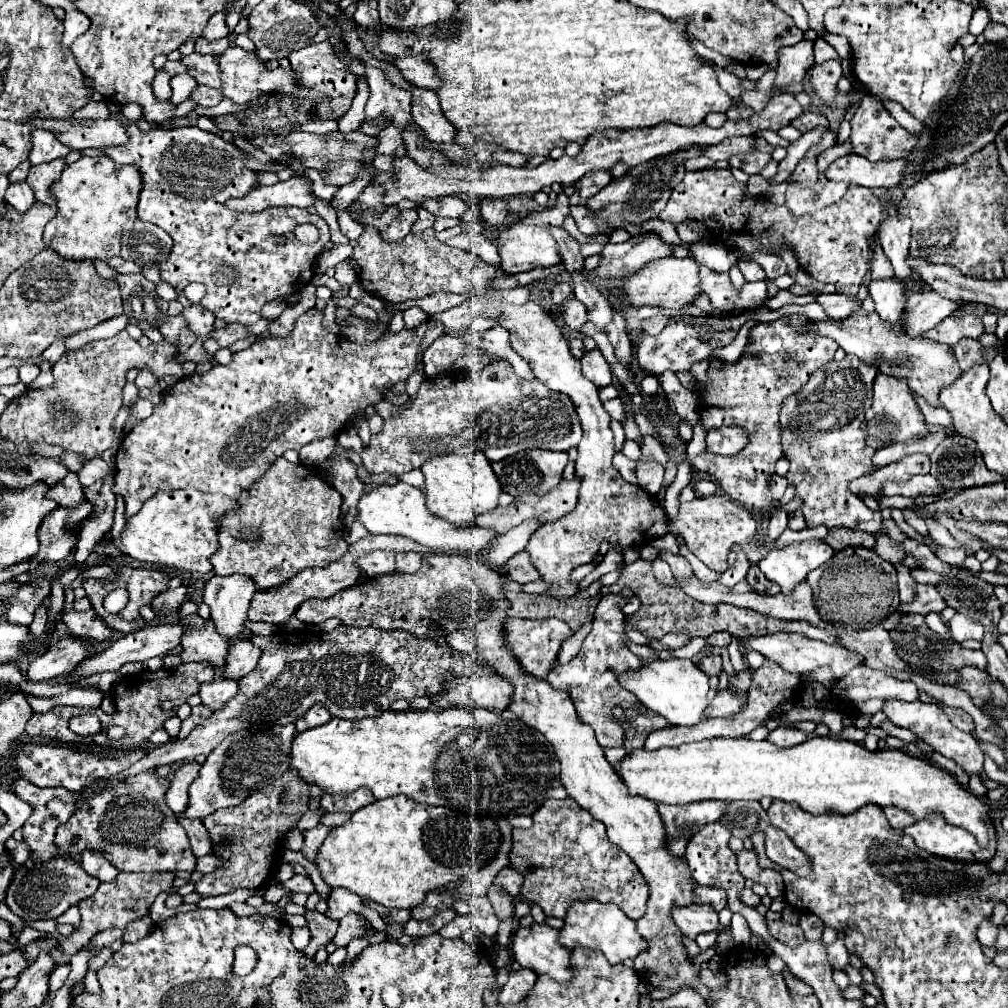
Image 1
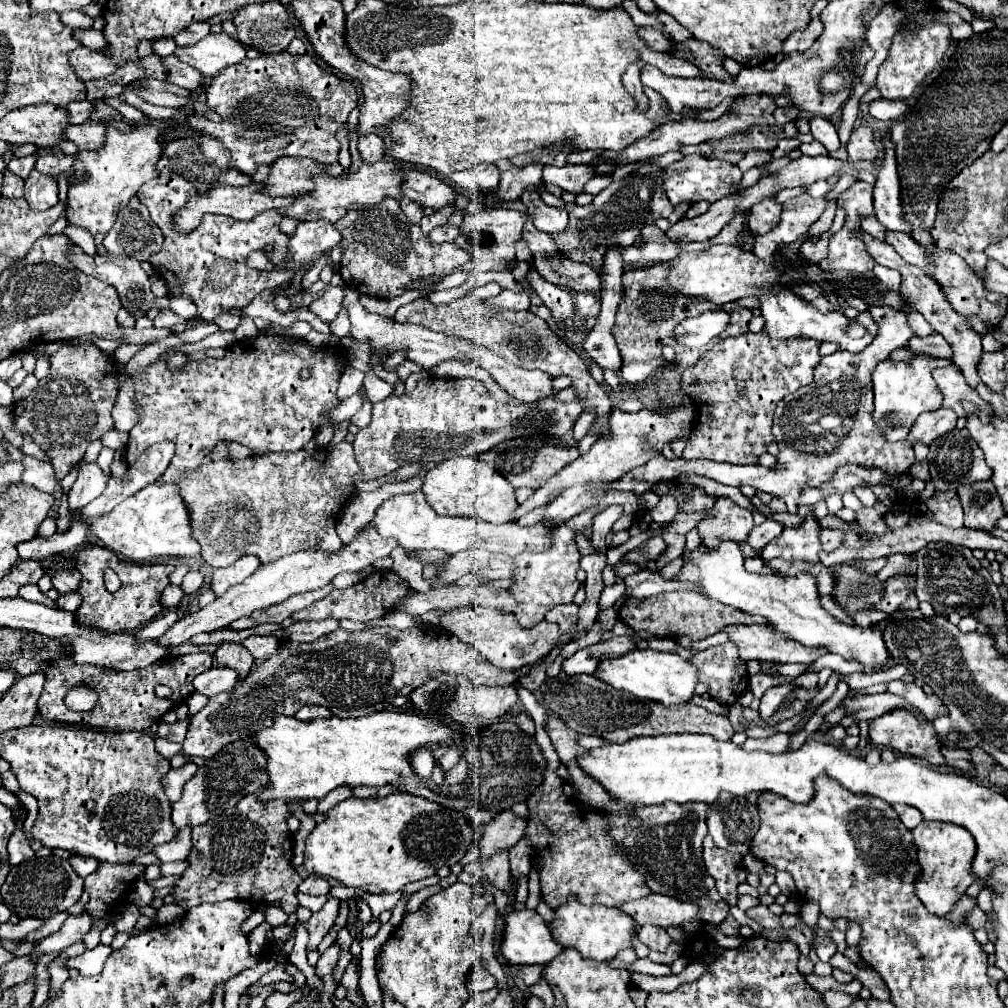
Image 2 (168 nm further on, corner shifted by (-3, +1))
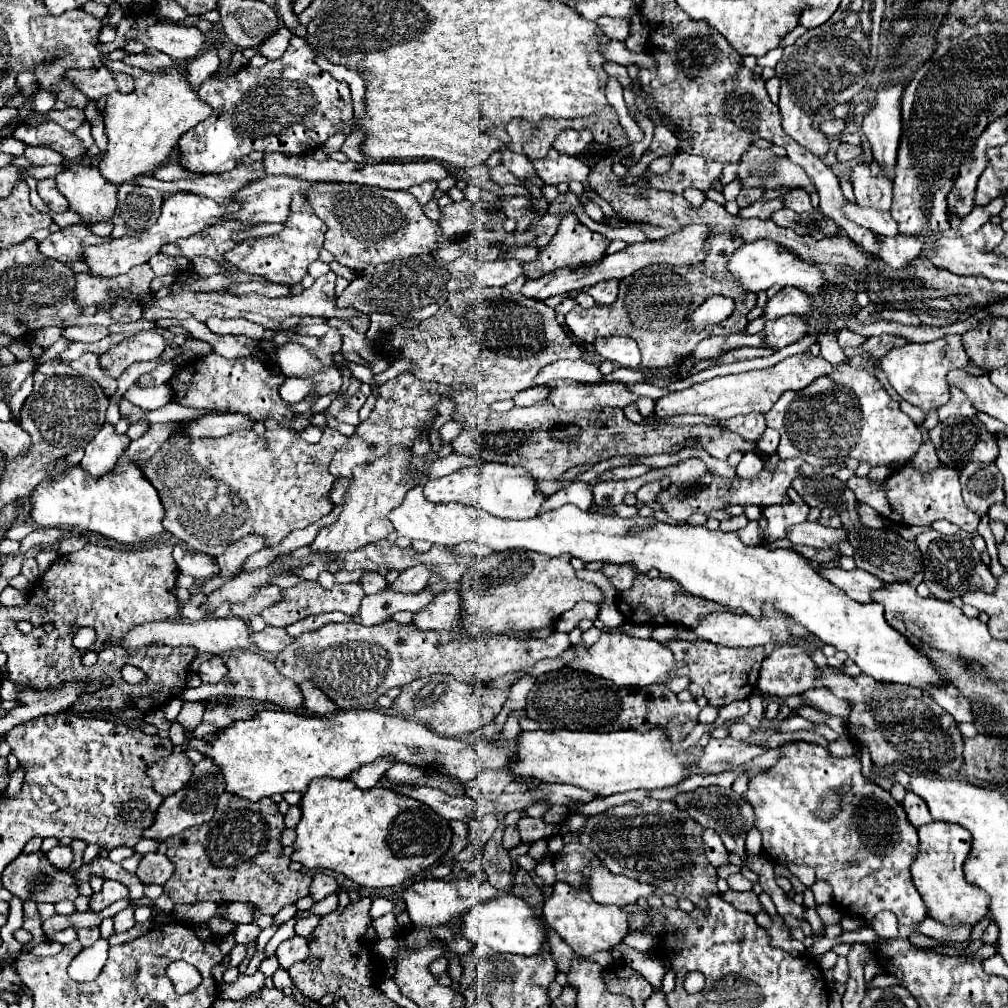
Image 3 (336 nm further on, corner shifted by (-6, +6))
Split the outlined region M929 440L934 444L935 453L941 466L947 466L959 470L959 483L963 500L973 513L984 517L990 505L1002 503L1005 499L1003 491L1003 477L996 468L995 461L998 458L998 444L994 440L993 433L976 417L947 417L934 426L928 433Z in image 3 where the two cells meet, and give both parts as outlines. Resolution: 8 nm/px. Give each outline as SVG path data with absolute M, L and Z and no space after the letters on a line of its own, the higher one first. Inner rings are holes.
M947 417L945 421L937 423L928 435L930 442L934 444L935 453L941 466L960 471L968 463L989 464L995 463L998 458L999 449L994 440L995 435L988 431L976 417Z
M968 463L959 472L959 483L966 507L980 517L990 505L1004 502L1003 477L995 463Z

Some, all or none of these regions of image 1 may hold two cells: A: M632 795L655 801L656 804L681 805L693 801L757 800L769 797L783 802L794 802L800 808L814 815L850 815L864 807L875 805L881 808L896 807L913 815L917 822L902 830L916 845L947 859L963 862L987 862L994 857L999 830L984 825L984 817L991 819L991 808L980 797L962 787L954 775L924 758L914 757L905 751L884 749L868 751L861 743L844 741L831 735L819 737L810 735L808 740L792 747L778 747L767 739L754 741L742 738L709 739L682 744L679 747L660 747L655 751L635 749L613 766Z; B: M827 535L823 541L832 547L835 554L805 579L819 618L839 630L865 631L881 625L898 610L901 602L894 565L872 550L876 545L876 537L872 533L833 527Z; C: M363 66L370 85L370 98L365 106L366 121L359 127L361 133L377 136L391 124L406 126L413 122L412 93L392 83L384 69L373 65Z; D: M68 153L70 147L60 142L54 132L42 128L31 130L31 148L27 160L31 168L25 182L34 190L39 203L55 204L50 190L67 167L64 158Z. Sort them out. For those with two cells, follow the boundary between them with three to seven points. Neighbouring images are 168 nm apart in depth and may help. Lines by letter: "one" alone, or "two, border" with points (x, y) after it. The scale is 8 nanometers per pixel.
A: two, border (917, 820), (937, 811), (951, 824), (971, 832), (981, 846), (988, 841), (990, 827)
B: two, border (871, 549), (862, 545), (846, 545), (835, 552)
C: two, border (367, 118), (385, 115), (392, 123)
D: two, border (63, 158), (53, 158), (31, 166)

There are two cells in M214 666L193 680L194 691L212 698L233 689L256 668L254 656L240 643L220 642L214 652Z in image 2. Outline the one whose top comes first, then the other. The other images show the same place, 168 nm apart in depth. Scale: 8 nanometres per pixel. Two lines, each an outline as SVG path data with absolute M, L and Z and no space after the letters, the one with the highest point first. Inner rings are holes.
M230 641L220 642L213 657L216 665L236 670L238 683L241 683L246 676L249 676L249 673L257 665L254 656L242 644Z
M216 664L210 670L195 676L193 680L194 691L204 694L208 699L221 692L232 690L235 684L238 684L236 670Z

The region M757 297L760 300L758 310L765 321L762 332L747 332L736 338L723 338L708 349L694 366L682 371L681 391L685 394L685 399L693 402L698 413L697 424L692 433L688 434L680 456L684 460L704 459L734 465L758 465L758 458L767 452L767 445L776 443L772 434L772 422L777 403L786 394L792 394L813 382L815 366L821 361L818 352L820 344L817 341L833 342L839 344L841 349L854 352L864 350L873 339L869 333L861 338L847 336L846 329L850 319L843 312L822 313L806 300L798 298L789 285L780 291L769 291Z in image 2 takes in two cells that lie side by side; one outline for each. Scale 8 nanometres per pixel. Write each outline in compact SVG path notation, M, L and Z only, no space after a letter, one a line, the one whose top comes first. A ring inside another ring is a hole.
M790 286L783 287L780 291L769 291L763 295L758 295L760 307L758 310L764 318L764 328L762 332L768 334L776 340L788 340L796 338L815 339L815 341L826 341L839 344L839 348L850 352L864 350L866 345L872 341L872 336L866 333L866 336L855 338L855 336L847 336L846 329L849 318L840 311L822 311L817 310L815 306L807 303L806 300L798 298Z
M747 332L736 338L723 338L708 349L694 366L682 371L680 378L685 399L693 402L698 413L697 424L692 433L688 434L680 458L734 465L758 465L758 458L767 452L767 445L776 443L772 434L772 422L777 403L785 398L786 394L792 394L813 382L815 366L821 361L819 345L815 339L776 340L765 332Z

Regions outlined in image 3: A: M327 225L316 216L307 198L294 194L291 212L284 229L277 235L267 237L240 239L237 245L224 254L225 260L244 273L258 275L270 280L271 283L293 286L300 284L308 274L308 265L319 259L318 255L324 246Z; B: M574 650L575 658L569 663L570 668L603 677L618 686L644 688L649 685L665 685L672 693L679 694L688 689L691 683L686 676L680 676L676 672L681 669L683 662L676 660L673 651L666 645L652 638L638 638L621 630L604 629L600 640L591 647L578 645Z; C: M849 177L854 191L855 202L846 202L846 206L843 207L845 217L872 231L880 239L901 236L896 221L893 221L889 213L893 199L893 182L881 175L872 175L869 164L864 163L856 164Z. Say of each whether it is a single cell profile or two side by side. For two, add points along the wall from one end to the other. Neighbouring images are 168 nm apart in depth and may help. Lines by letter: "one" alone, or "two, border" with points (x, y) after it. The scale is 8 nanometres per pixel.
A: one
B: one
C: two, border (854, 202), (864, 207), (878, 208), (888, 212)

